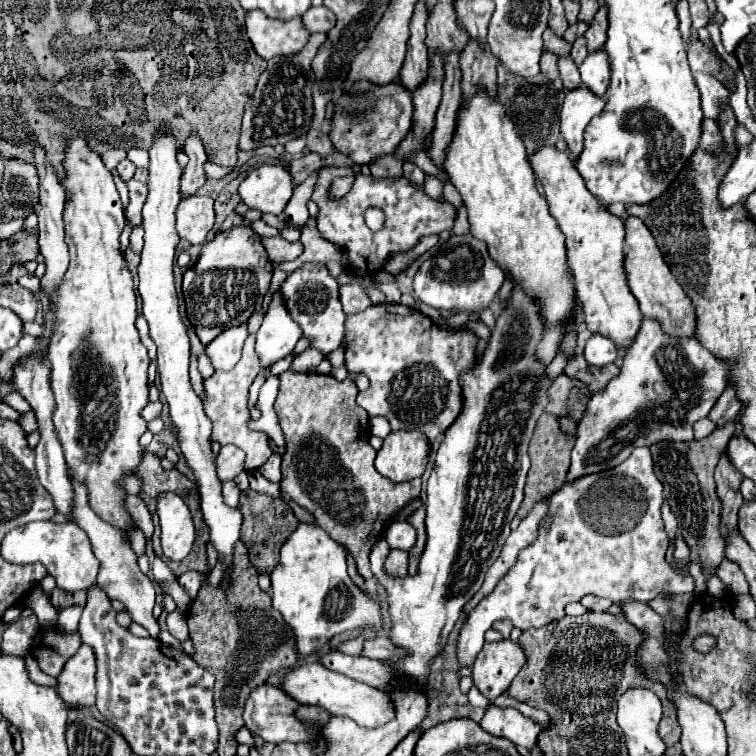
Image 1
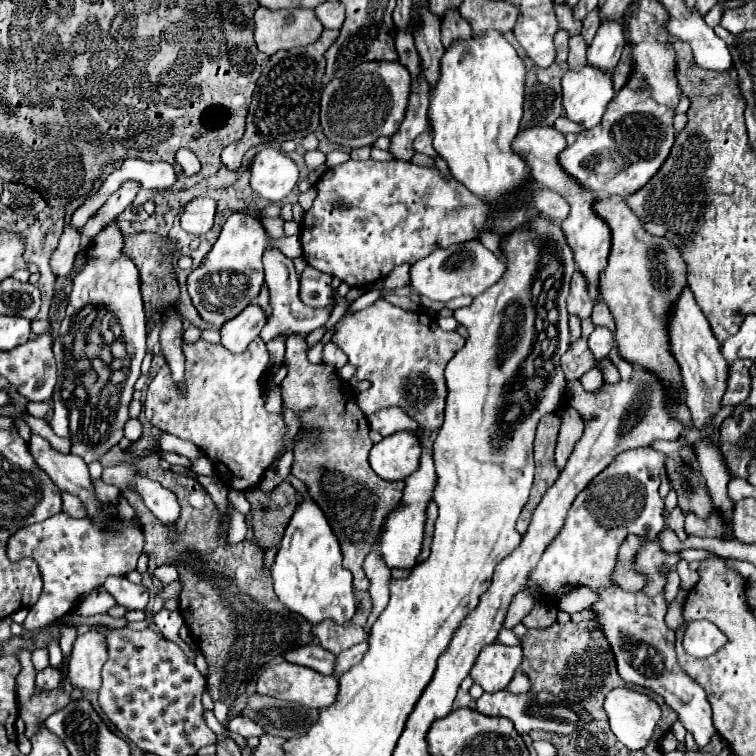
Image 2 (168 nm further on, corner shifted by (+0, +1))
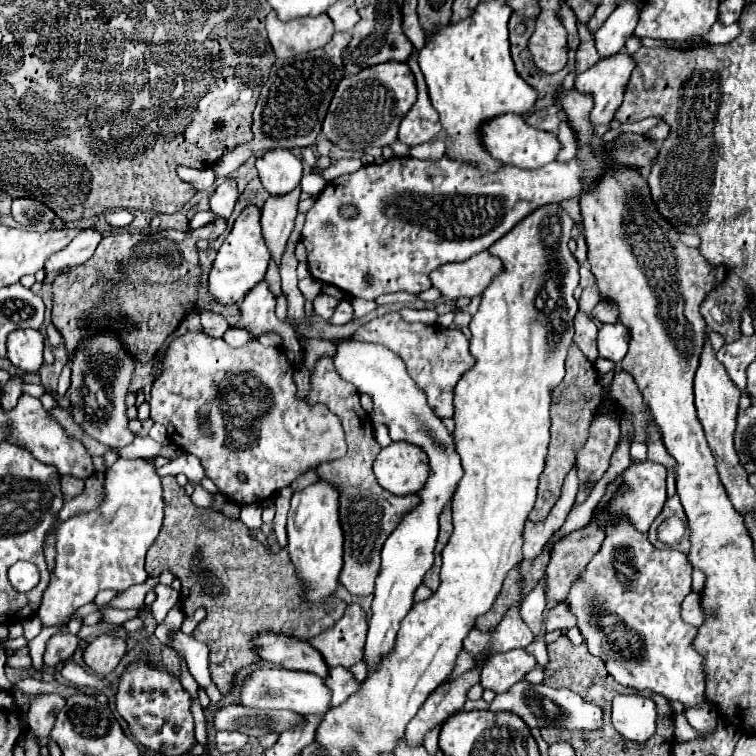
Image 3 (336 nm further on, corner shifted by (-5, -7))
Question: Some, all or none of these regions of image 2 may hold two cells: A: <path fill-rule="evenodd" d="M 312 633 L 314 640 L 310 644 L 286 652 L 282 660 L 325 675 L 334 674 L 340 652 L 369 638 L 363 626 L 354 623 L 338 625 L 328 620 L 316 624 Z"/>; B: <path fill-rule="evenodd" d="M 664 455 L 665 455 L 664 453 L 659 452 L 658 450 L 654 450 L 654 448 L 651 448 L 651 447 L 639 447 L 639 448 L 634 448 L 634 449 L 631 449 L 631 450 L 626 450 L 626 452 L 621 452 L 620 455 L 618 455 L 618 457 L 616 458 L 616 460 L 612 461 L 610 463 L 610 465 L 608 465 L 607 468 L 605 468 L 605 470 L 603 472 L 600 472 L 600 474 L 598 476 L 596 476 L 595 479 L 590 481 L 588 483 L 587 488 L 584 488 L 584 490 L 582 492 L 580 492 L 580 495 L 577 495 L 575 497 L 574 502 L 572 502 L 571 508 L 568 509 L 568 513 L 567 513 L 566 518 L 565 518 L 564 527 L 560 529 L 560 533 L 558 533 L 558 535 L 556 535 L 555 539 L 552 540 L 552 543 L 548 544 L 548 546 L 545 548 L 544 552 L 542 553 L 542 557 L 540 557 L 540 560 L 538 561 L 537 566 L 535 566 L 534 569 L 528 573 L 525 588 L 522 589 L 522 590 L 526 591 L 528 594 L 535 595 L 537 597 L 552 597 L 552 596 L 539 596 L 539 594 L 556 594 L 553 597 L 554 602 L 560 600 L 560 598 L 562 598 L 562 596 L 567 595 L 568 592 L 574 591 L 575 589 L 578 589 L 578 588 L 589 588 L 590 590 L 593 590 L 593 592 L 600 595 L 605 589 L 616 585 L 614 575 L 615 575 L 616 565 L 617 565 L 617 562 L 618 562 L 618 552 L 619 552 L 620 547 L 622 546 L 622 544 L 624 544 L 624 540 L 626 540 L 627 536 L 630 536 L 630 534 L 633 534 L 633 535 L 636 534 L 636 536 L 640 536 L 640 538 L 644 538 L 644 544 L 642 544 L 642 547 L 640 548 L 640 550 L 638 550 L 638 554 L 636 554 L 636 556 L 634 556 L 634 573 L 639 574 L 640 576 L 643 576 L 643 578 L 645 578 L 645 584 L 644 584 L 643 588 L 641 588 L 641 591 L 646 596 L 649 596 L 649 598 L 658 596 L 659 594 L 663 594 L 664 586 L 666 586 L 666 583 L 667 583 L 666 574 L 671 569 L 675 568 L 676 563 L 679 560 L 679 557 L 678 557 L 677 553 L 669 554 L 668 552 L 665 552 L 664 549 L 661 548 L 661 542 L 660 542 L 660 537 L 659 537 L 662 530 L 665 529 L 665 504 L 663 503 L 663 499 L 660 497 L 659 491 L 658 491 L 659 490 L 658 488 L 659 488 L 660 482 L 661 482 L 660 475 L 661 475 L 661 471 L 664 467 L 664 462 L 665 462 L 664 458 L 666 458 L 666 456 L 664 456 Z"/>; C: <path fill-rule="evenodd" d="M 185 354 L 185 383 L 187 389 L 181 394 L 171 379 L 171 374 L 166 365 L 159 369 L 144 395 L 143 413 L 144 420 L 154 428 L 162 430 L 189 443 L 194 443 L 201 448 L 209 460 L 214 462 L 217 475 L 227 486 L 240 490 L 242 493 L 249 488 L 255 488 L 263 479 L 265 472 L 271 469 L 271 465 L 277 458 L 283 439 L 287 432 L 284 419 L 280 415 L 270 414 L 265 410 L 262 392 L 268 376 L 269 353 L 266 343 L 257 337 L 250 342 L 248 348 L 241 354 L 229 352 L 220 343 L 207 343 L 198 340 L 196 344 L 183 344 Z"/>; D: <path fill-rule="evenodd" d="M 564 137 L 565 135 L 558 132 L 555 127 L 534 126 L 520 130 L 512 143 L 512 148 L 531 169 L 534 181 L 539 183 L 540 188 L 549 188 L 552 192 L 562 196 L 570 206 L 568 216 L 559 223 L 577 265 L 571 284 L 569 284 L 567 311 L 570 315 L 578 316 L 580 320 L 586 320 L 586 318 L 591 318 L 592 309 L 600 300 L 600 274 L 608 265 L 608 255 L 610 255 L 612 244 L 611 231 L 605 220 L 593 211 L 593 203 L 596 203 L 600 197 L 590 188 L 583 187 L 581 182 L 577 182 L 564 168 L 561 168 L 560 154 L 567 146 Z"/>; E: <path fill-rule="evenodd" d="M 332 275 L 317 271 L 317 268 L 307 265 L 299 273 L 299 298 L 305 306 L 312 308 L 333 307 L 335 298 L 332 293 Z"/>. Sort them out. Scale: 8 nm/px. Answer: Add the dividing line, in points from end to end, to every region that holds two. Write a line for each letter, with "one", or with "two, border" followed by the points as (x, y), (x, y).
A: two, border (314, 640), (322, 647), (337, 654)
B: one
C: one
D: two, border (578, 268), (585, 279), (589, 298), (594, 303)
E: one

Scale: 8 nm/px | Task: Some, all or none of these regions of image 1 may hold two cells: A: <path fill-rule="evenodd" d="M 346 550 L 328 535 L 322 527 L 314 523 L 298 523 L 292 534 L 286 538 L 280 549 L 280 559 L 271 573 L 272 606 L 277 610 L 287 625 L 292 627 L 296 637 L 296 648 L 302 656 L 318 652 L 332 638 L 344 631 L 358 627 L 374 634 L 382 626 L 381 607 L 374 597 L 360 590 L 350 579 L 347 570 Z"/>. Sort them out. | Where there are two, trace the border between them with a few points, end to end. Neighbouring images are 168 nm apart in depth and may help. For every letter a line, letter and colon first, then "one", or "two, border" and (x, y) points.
A: one

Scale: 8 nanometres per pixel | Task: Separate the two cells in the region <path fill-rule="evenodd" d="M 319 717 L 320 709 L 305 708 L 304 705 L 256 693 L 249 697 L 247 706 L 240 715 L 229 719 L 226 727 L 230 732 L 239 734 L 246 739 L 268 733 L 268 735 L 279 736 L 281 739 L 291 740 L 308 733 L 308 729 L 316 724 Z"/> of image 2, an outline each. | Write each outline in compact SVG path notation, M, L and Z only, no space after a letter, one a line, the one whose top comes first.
M256 693L240 715L256 721L268 735L291 740L308 733L320 717L320 709Z
M242 715L234 716L229 719L228 725L226 726L230 732L239 734L242 738L259 737L263 734L267 734L264 728L260 727L256 721L248 719Z

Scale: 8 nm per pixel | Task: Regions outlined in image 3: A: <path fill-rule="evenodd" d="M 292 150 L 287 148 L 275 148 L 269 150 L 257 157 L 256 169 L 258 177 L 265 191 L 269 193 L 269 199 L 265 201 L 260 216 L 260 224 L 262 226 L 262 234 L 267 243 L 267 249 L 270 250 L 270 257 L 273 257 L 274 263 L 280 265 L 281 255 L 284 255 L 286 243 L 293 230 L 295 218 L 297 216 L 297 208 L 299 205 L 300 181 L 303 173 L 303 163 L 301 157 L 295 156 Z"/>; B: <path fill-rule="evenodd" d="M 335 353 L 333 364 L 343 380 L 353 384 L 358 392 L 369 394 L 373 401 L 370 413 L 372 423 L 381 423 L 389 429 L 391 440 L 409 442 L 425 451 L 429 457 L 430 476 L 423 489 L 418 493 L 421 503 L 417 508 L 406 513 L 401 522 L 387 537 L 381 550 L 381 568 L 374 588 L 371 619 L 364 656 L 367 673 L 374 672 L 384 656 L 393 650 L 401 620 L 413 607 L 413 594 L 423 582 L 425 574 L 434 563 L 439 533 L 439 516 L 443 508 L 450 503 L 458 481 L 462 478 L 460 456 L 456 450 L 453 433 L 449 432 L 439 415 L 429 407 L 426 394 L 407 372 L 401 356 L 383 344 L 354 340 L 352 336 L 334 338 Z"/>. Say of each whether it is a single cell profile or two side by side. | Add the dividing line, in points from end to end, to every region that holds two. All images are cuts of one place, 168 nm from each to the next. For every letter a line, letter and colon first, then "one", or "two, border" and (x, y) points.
A: two, border (298, 185), (286, 194), (269, 195)
B: one

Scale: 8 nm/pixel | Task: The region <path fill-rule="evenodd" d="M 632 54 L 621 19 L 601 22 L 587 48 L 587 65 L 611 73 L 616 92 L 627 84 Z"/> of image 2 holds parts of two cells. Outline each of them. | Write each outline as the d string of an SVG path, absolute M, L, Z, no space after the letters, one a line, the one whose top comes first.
M621 19L601 22L587 48L587 65L611 73L627 44Z
M627 44L622 51L618 65L616 65L614 71L611 72L613 86L616 89L616 92L621 90L621 86L625 86L625 84L627 84L626 82L629 79L629 75L631 74L631 62L631 49Z

